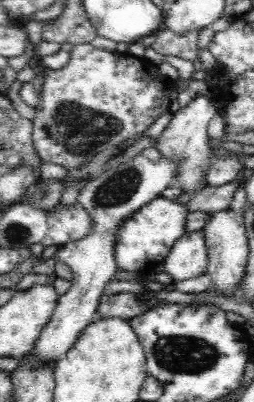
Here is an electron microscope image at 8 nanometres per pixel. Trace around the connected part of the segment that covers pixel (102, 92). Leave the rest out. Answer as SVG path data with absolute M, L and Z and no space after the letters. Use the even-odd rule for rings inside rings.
M90 43L75 45L69 51L69 63L60 70L44 69L43 87L35 106L32 136L36 154L43 162L78 168L108 146L134 138L175 106L175 81L160 73L158 66L128 52L106 51Z

